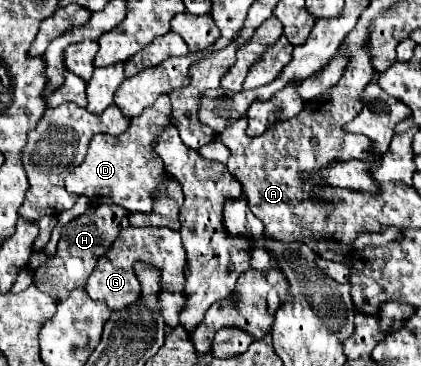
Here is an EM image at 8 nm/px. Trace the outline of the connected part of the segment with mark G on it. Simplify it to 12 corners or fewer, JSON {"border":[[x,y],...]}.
{"border":[[126,227],[86,291],[120,311],[142,299],[134,265],[160,269],[158,311],[178,327],[186,259],[170,227]]}

